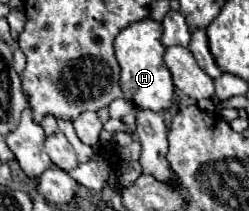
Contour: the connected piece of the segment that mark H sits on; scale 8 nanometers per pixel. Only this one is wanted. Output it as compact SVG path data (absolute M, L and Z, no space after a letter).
M144 19L120 31L114 41L116 59L120 65L120 89L124 93L124 99L134 103L138 109L150 109L156 113L168 109L174 97L174 83L164 63L166 49L160 37L162 37L162 25L154 19Z

